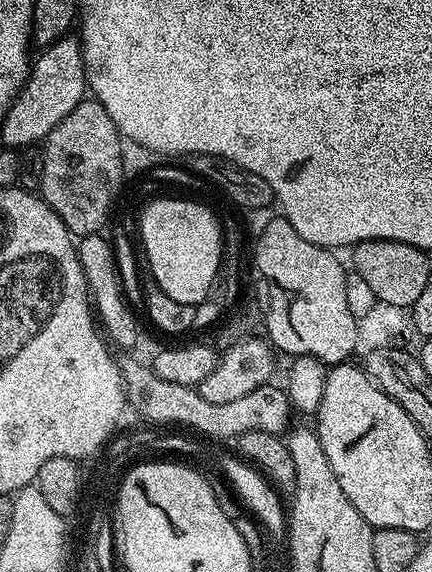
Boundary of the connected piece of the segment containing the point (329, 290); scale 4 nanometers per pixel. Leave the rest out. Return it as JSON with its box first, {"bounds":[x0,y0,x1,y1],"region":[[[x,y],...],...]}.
{"bounds":[255,216,359,364],"region":[[[276,216],[264,224],[255,242],[255,266],[267,281],[265,334],[280,355],[313,356],[325,364],[343,364],[350,359],[347,357],[351,353],[356,353],[359,344],[357,320],[353,312],[349,312],[349,303],[345,300],[348,271],[343,270],[342,264],[331,254],[334,253],[328,247],[305,240],[305,236],[301,236],[301,232],[297,232],[285,217]]]}

